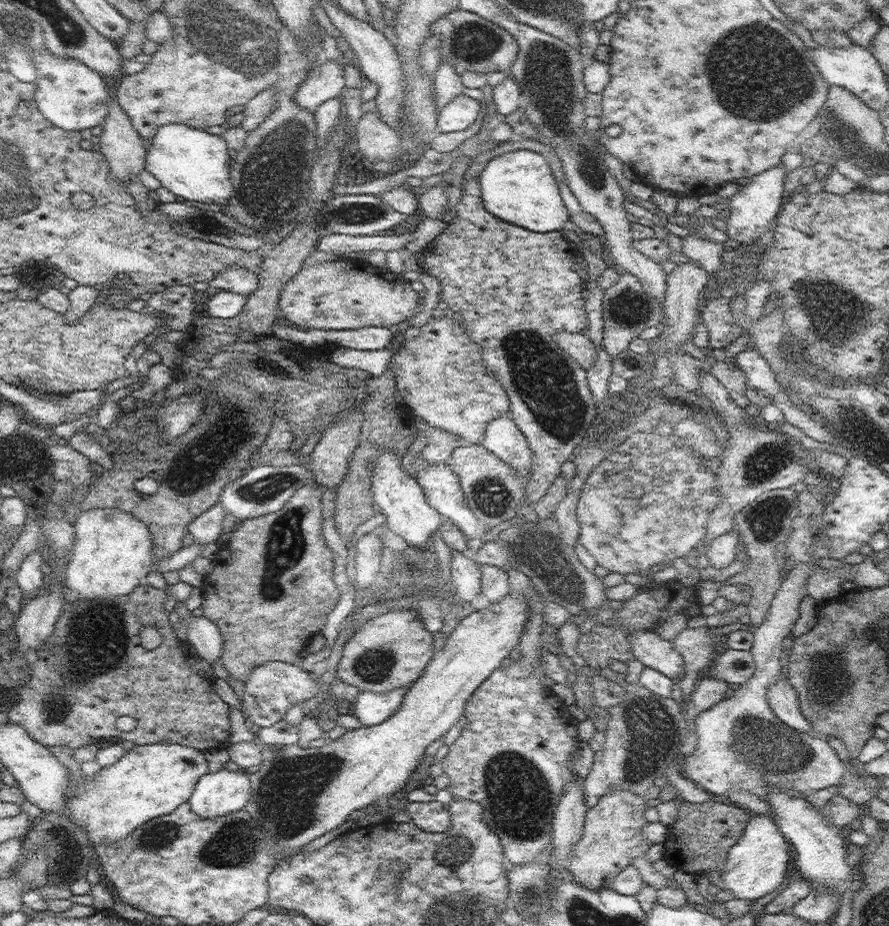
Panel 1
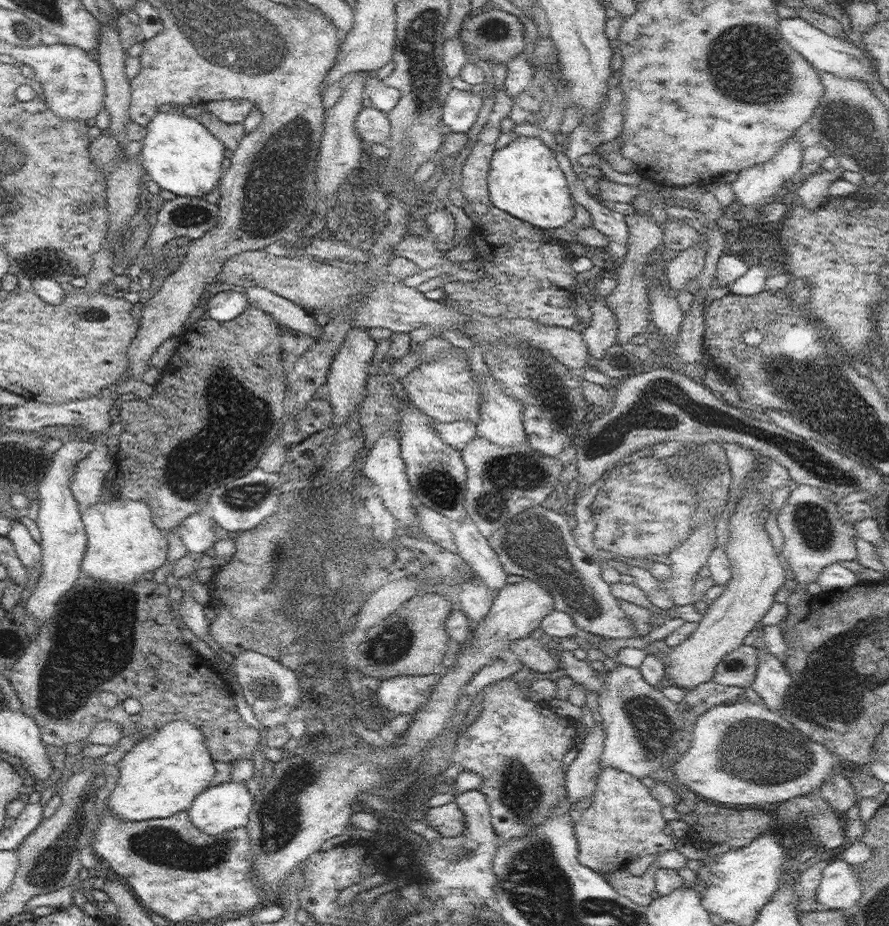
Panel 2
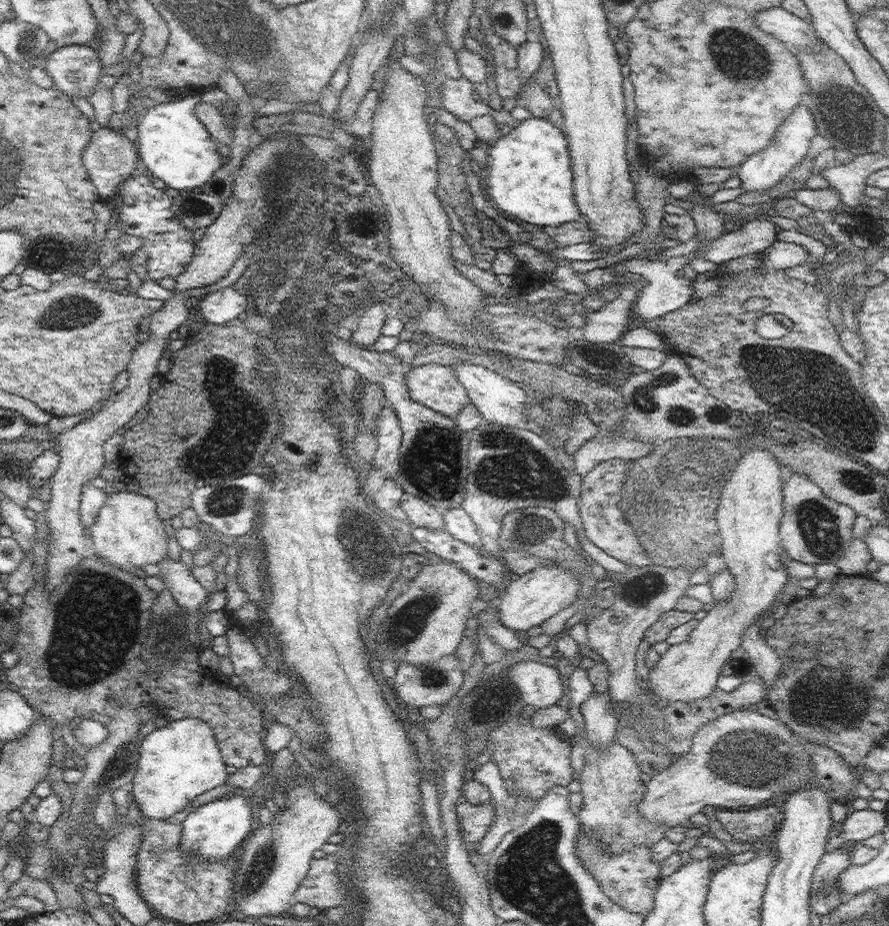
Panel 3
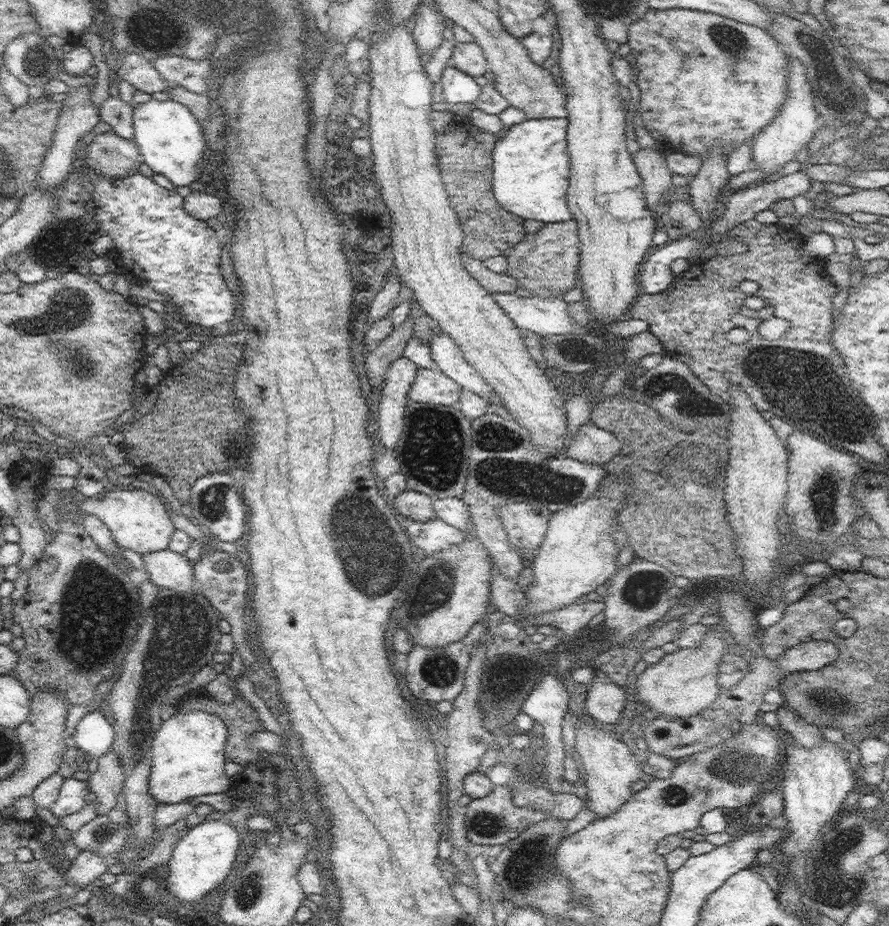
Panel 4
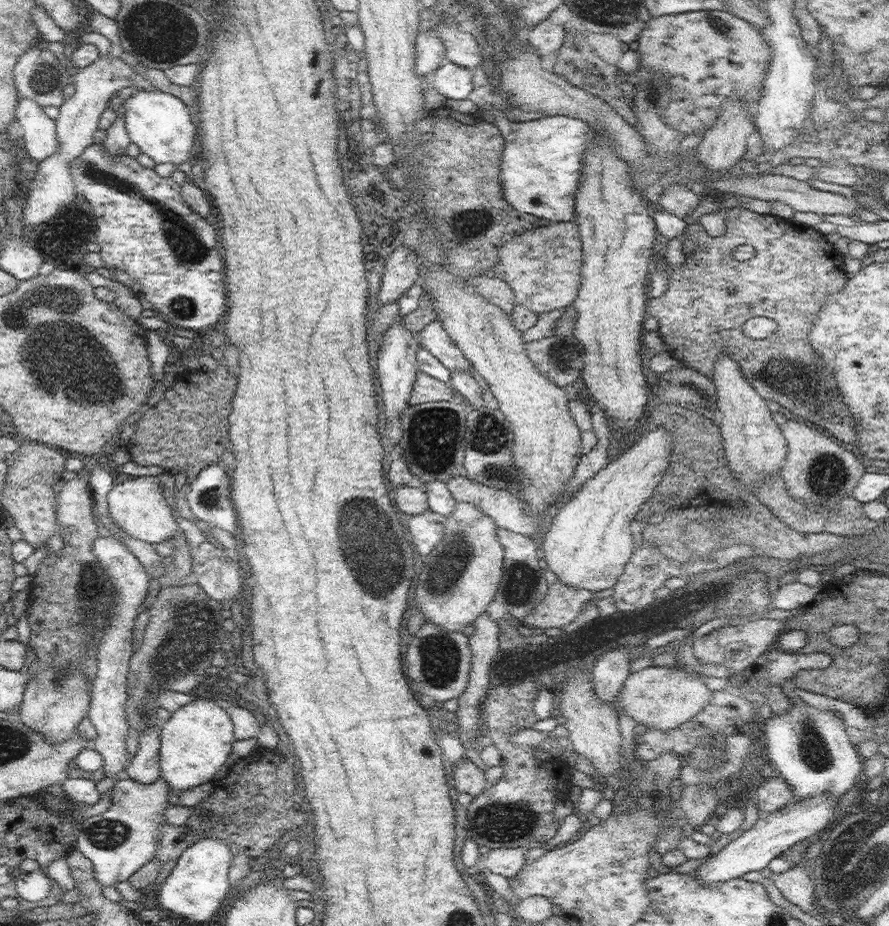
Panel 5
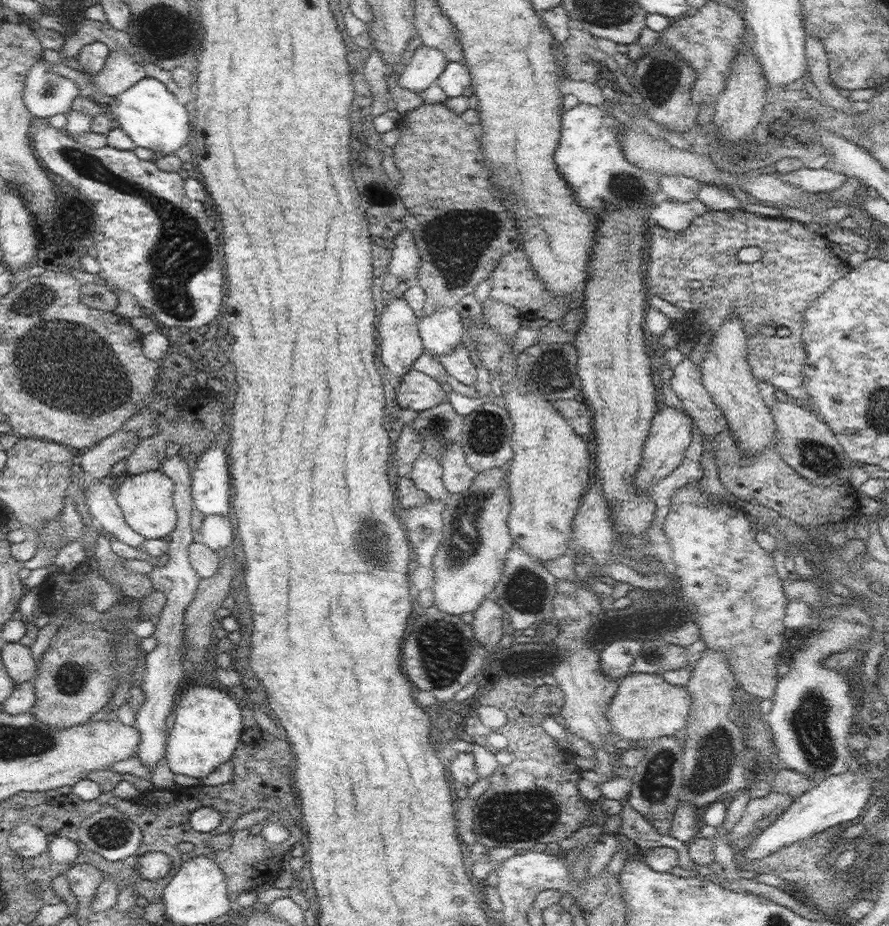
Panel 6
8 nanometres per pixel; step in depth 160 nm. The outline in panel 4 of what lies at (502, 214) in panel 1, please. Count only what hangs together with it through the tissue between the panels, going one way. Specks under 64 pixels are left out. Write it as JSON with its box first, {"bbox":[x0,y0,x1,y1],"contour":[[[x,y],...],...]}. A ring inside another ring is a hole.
{"bbox":[492,118,573,223],"contour":[[[528,118],[504,128],[493,148],[492,192],[508,210],[524,220],[531,218],[544,223],[573,219],[567,205],[570,157],[567,151],[569,120],[562,118]]]}

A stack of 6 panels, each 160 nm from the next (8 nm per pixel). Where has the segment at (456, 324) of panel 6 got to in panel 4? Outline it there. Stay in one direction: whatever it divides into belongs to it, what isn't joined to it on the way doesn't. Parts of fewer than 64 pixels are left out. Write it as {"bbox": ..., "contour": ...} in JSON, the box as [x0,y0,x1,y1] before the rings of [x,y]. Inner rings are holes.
{"bbox":[429,331,494,406],"contour":[[[445,331],[434,334],[429,344],[431,355],[436,366],[454,380],[461,388],[468,388],[470,392],[478,394],[490,406],[489,396],[494,389],[484,381],[473,366],[464,358],[460,347]]]}

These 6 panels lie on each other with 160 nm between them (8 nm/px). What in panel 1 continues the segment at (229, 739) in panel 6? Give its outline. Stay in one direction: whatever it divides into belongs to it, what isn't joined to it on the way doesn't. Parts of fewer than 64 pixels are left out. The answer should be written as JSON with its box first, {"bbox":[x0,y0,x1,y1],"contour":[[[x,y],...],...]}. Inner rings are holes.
{"bbox":[68,741,208,845],"contour":[[[166,741],[136,745],[112,766],[102,767],[92,782],[84,782],[72,790],[68,802],[70,816],[86,829],[92,845],[116,842],[147,820],[170,814],[183,802],[189,802],[200,777],[208,772],[204,752],[191,746]]]}

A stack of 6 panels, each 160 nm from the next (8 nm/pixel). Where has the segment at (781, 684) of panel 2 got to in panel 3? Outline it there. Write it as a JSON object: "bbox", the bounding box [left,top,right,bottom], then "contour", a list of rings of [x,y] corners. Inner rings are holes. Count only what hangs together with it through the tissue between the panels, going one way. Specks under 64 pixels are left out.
{"bbox":[741,622,781,688],"contour":[[[759,622],[747,626],[741,636],[741,647],[748,653],[757,678],[769,688],[781,675],[781,659],[763,635]]]}

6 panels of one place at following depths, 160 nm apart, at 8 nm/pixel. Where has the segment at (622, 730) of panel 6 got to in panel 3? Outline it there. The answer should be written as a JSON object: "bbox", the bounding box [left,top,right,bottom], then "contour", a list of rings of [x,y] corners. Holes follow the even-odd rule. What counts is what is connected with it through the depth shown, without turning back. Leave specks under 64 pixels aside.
{"bbox":[645,445,790,702],"contour":[[[745,445],[745,454],[738,460],[732,476],[722,487],[721,497],[717,508],[717,526],[721,537],[721,554],[727,568],[734,575],[736,588],[731,597],[722,602],[715,603],[714,607],[706,613],[702,620],[691,632],[691,637],[680,644],[670,645],[668,650],[661,654],[660,660],[653,666],[650,676],[645,684],[653,697],[668,700],[668,702],[690,702],[699,698],[711,696],[717,687],[720,672],[733,650],[741,646],[742,635],[748,625],[758,622],[759,619],[770,614],[776,604],[776,594],[785,590],[790,583],[786,565],[780,559],[782,550],[779,534],[780,519],[785,511],[783,503],[783,481],[781,479],[782,467],[778,464],[776,456],[758,446]]]}

